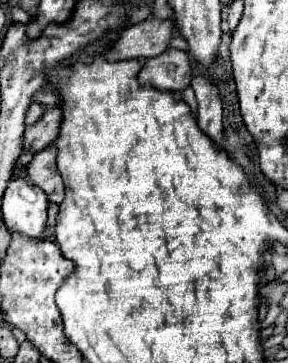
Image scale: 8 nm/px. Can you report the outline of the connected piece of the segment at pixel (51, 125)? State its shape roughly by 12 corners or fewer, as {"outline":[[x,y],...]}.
{"outline":[[60,106],[48,108],[24,132],[24,150],[36,152],[56,140]]}

